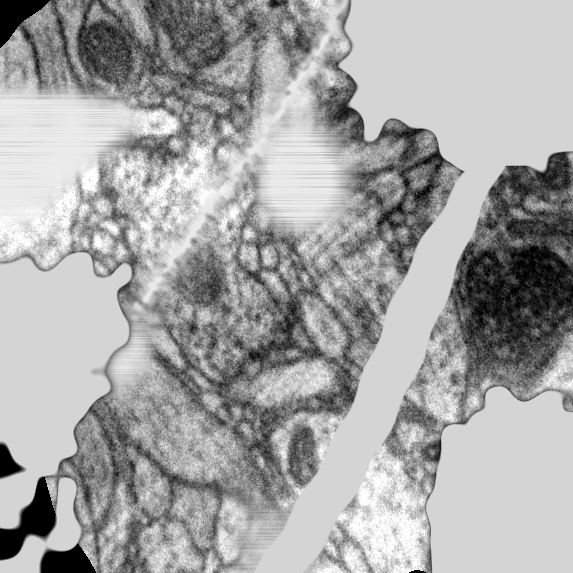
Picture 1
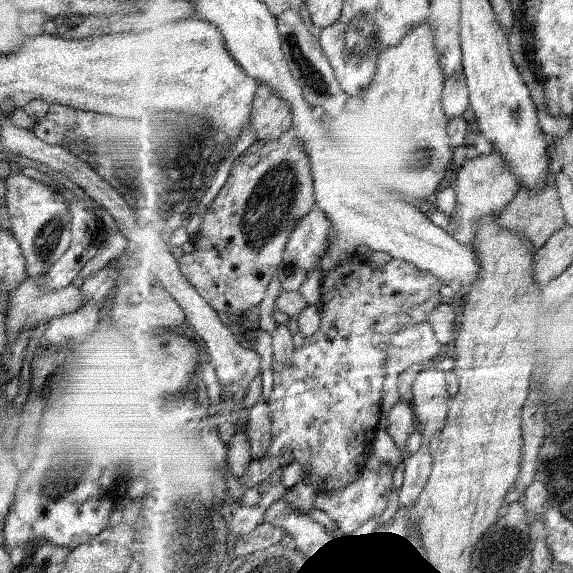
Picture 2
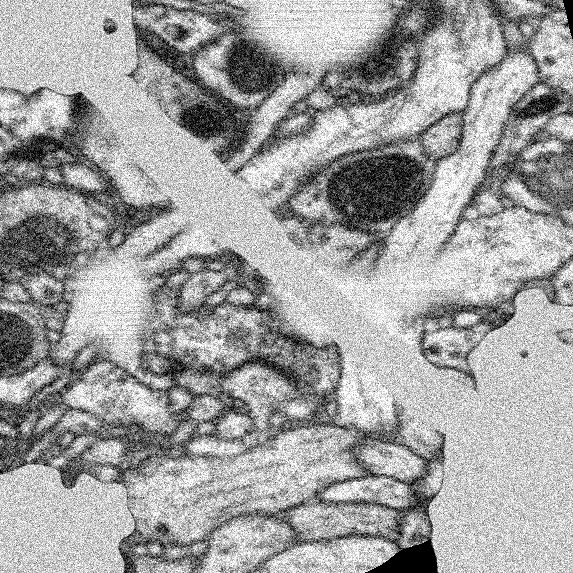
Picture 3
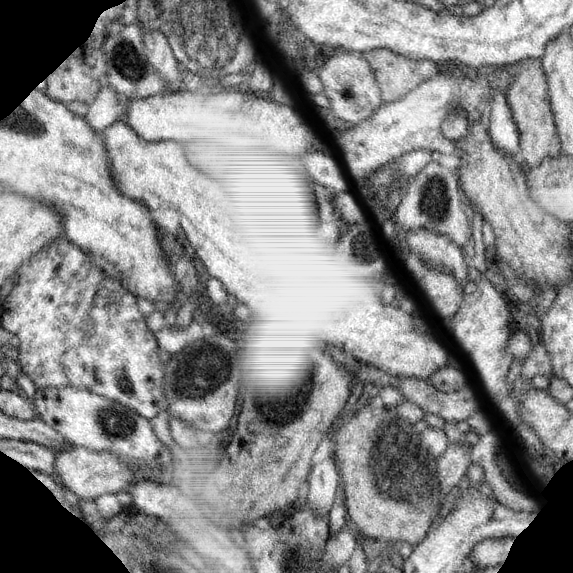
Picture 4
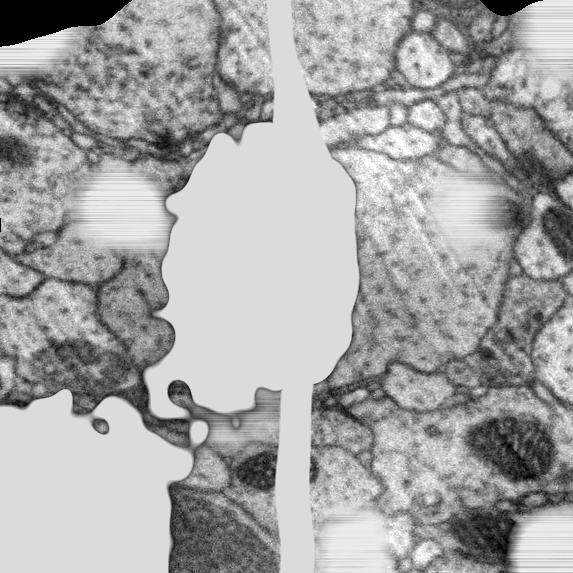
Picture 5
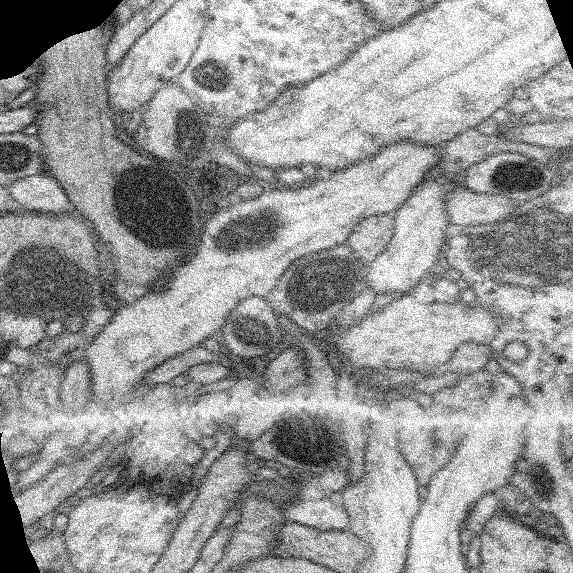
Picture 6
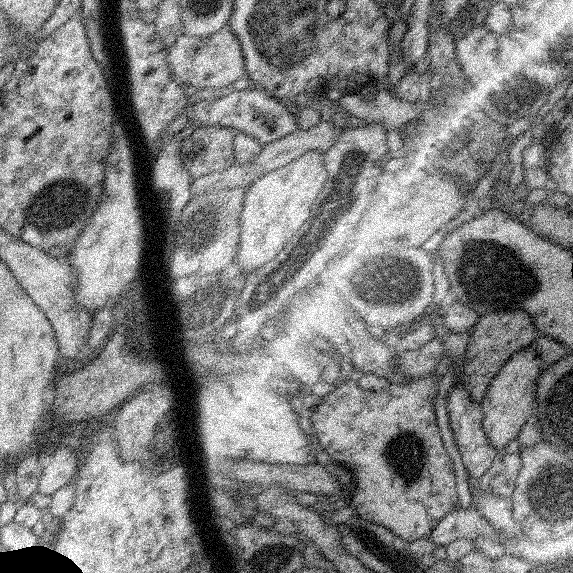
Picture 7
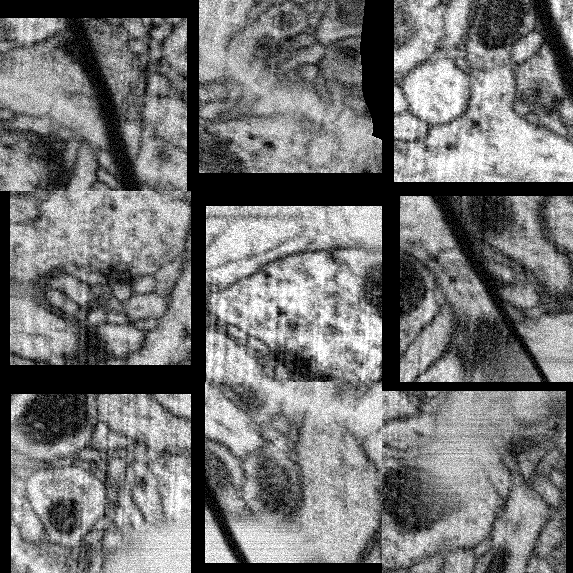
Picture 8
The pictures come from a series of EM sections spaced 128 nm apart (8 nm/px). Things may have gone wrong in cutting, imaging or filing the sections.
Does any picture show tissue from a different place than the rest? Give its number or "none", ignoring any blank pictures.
5

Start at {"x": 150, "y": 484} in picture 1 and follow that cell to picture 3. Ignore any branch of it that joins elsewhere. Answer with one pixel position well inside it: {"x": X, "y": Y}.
{"x": 391, "y": 459}

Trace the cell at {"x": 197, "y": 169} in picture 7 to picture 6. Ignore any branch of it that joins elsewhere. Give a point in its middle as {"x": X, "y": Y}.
{"x": 371, "y": 236}

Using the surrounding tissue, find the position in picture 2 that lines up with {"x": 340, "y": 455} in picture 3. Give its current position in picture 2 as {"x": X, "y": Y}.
{"x": 507, "y": 312}

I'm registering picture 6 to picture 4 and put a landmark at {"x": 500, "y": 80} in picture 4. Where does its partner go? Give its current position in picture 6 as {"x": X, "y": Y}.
{"x": 391, "y": 539}

